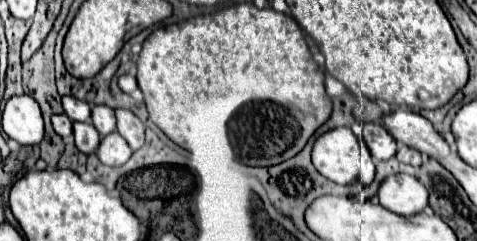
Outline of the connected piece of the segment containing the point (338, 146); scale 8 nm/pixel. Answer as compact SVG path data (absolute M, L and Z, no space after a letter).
M334 128L312 146L314 168L338 184L352 184L360 174L360 146L350 128Z

